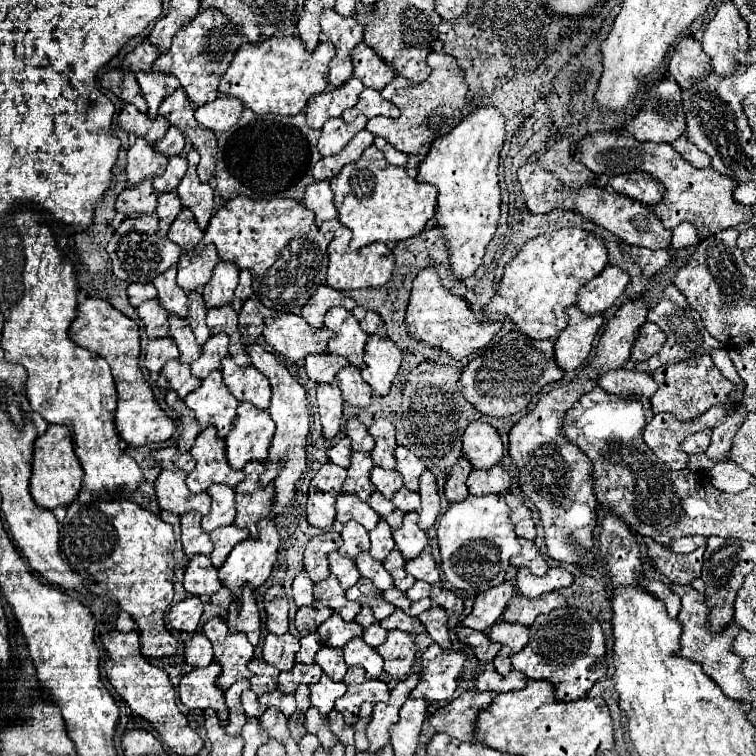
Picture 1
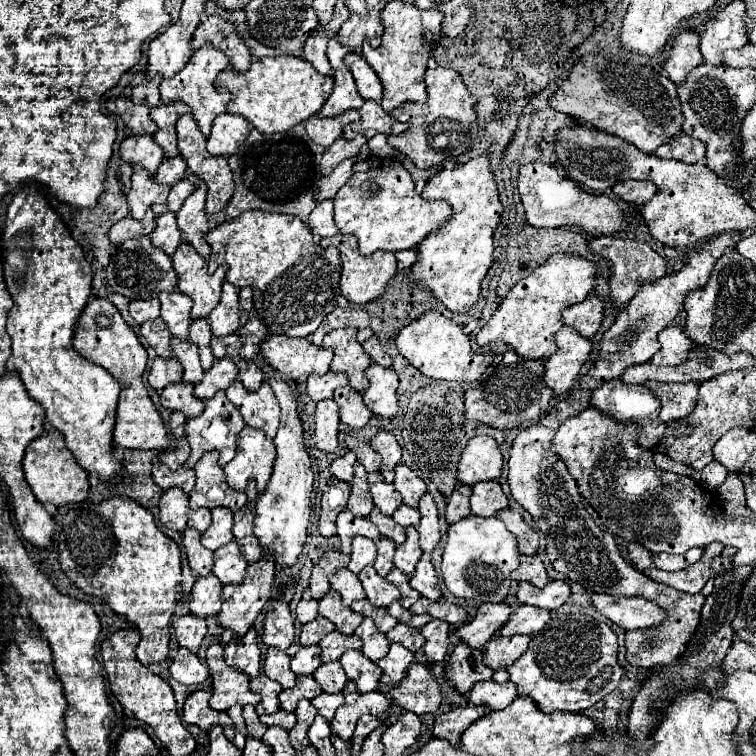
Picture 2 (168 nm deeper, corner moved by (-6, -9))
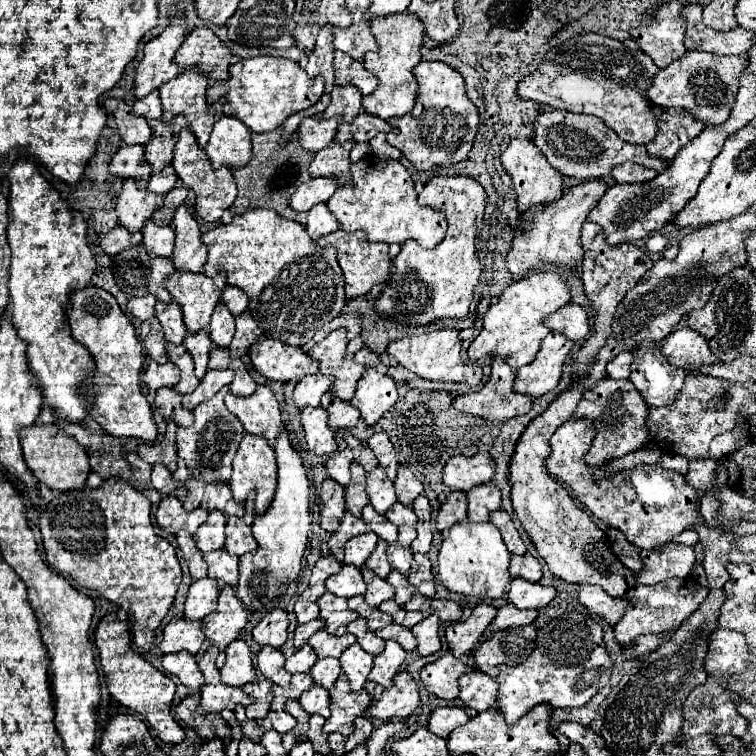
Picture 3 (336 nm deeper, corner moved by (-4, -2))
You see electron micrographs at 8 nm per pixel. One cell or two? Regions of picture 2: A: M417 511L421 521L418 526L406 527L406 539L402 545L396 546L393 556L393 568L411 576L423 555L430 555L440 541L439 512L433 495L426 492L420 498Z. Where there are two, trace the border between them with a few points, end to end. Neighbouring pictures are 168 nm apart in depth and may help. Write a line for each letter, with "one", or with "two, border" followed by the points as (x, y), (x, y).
A: two, border (416, 527), (418, 546), (424, 554)

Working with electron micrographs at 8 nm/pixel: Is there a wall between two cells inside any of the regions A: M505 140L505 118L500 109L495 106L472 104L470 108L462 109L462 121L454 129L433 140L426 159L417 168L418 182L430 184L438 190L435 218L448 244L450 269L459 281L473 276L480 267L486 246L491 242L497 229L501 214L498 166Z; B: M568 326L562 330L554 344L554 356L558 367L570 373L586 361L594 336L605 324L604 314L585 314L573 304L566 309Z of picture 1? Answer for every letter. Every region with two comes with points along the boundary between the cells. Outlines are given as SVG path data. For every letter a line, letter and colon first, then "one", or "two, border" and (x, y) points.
A: one
B: one

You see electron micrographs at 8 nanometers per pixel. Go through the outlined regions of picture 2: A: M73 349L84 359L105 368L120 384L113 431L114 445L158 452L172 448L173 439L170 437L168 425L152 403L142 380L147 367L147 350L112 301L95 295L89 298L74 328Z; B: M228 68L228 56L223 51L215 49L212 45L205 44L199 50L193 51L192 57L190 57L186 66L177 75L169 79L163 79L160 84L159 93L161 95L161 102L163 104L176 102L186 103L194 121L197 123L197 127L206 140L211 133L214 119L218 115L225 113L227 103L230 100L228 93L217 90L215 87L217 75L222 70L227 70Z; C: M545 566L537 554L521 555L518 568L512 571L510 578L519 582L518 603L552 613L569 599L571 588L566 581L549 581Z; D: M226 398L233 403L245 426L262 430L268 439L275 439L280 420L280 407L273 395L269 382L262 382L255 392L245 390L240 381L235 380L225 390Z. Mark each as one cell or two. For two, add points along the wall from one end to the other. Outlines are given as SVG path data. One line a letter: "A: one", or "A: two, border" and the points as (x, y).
A: one
B: one
C: two, border (519, 582), (527, 581), (536, 587), (542, 587), (549, 582)
D: one

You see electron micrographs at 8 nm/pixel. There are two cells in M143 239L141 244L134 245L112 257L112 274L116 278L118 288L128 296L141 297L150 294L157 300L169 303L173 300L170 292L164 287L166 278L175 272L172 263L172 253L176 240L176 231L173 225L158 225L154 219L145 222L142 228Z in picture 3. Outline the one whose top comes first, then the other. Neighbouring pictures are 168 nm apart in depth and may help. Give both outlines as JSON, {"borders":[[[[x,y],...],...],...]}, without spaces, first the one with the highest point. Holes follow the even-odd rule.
{"borders":[[[[151,219],[145,222],[141,232],[141,243],[149,256],[171,258],[176,240],[173,225],[158,225]]],[[[142,243],[114,255],[110,268],[124,294],[133,297],[150,294],[166,303],[173,300],[164,287],[166,278],[175,272],[172,259],[149,256]]]]}

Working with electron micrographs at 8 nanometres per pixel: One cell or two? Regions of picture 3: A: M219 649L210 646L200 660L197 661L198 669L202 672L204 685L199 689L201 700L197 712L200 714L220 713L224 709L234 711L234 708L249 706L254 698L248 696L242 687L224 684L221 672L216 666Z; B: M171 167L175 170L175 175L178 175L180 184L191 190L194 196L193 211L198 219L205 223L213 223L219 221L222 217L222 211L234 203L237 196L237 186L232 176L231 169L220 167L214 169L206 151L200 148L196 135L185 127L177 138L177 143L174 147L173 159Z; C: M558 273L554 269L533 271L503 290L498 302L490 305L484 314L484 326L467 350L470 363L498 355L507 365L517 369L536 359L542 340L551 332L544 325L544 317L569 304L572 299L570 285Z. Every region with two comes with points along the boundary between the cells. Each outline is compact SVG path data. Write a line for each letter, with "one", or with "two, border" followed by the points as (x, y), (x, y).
A: one
B: one
C: one

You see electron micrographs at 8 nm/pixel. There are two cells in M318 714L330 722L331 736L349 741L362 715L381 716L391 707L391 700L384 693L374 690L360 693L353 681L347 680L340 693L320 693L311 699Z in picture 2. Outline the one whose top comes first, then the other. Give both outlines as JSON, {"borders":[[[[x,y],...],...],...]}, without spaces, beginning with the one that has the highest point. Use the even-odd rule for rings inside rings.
{"borders":[[[[347,680],[342,691],[344,704],[336,709],[331,719],[331,736],[340,737],[349,741],[353,737],[356,725],[362,715],[381,716],[391,707],[391,700],[384,693],[374,690],[369,693],[360,693],[353,681]]],[[[342,692],[340,693],[320,693],[314,699],[311,699],[313,707],[316,707],[318,714],[324,717],[326,721],[331,722],[336,714],[336,709],[340,708],[344,704],[344,697]]]]}

